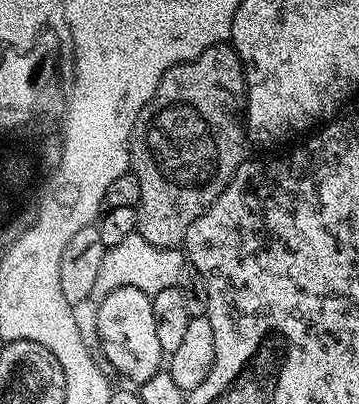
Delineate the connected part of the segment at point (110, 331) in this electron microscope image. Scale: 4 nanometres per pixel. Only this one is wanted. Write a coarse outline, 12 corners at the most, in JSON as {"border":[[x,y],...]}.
{"border":[[120,288],[97,304],[105,364],[135,383],[164,354],[151,294]]}

